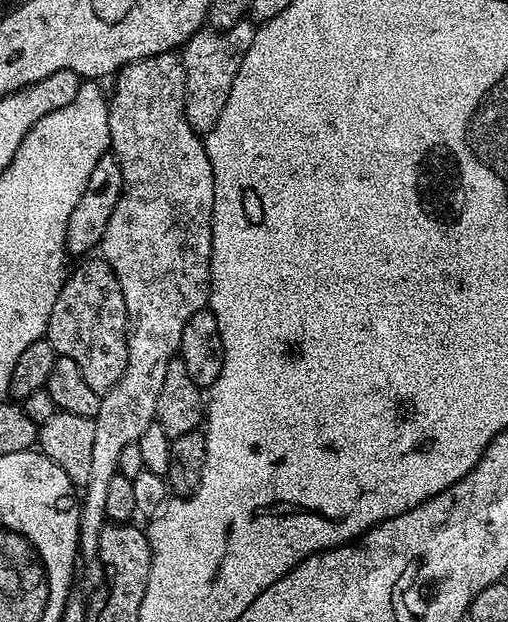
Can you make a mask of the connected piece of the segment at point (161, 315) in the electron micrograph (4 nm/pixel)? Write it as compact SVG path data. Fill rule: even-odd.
M171 52L168 54L157 54L151 58L142 58L139 62L129 62L127 66L123 66L116 74L116 80L118 83L114 86L114 94L109 95L108 101L110 104L110 115L108 116L108 128L110 129L110 150L116 155L120 168L124 172L124 188L122 189L122 195L120 196L120 201L116 203L116 212L112 212L112 220L108 220L108 228L104 228L104 236L102 237L102 244L100 247L101 257L106 259L106 263L112 268L112 272L116 272L116 280L120 284L120 292L124 292L124 304L126 305L126 320L128 323L128 329L126 332L126 343L128 344L128 364L124 368L124 376L120 376L120 380L111 388L111 390L102 395L102 403L100 404L100 412L94 419L94 427L96 428L96 441L94 441L92 447L92 469L91 474L88 475L88 484L84 487L84 493L86 495L81 495L80 498L80 513L78 516L78 553L80 555L81 561L86 561L86 582L90 586L101 587L104 582L104 575L102 572L102 562L98 559L98 549L100 548L100 532L108 524L108 519L106 516L106 508L104 503L106 497L108 497L108 484L112 481L112 476L118 474L118 465L120 464L120 452L124 452L124 448L128 448L128 444L133 442L138 443L140 436L144 436L144 428L148 428L156 421L154 413L156 412L156 400L160 400L160 387L164 385L164 375L168 373L168 364L172 361L173 358L178 354L178 349L180 348L180 336L184 336L184 324L188 324L188 320L192 320L192 316L196 312L207 309L209 300L210 300L210 253L212 252L212 228L210 227L210 217L214 211L214 177L212 176L212 164L208 160L208 152L206 151L205 141L194 131L194 129L188 124L186 119L186 81L184 80L184 68L182 67L181 57L177 53Z

